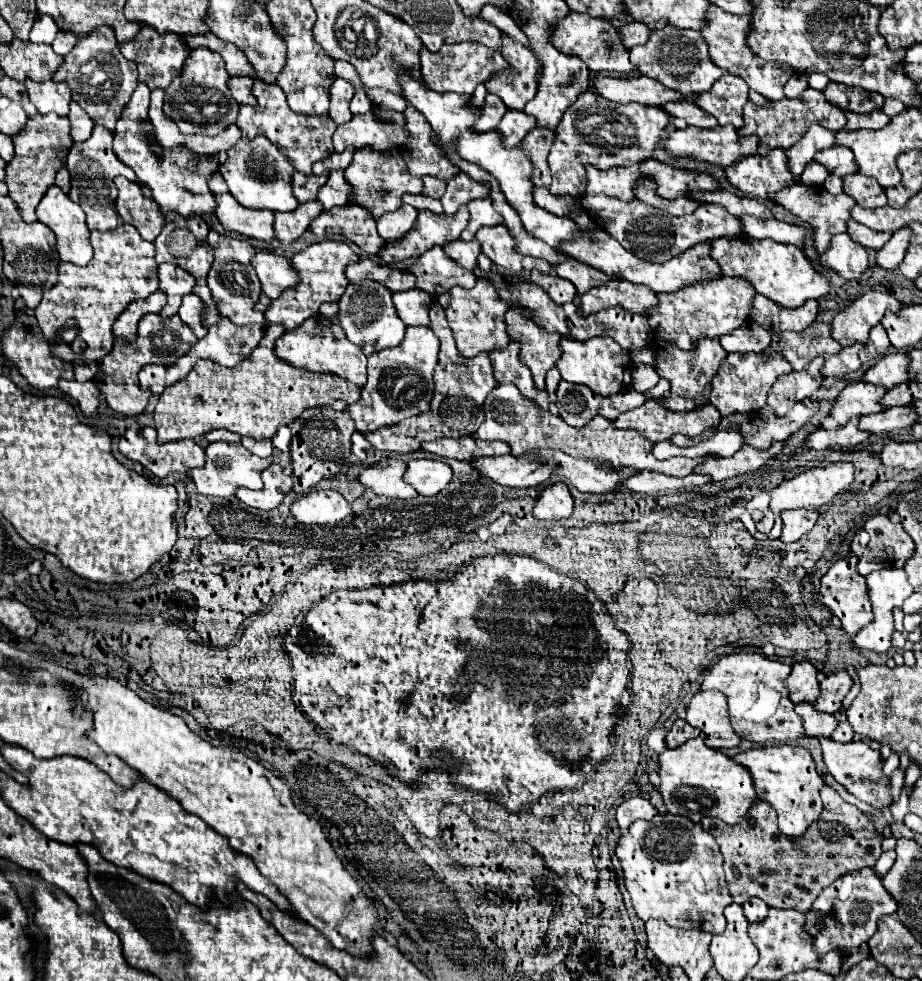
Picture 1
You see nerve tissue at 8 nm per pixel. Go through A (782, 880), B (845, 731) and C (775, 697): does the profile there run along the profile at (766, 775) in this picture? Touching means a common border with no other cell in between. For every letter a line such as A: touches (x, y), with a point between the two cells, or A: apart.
A: touches (810, 824)
B: apart
C: touches (768, 743)

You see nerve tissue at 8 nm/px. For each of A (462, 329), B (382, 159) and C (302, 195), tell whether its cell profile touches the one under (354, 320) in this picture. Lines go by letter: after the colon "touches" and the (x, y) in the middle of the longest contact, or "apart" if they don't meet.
A: apart
B: apart
C: apart

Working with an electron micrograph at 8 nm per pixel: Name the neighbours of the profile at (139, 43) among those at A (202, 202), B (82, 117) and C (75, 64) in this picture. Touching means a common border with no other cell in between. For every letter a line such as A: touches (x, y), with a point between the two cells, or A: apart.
A: touches (146, 84)
B: apart
C: touches (129, 59)

